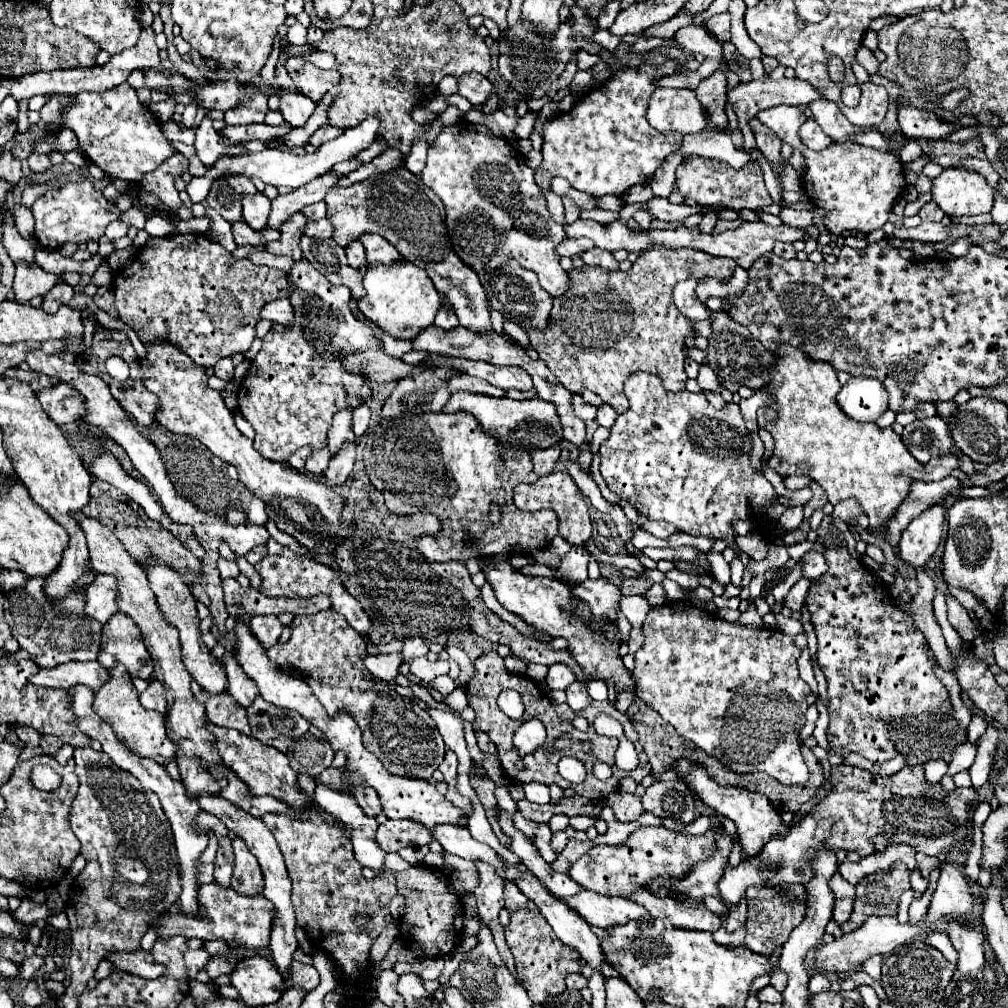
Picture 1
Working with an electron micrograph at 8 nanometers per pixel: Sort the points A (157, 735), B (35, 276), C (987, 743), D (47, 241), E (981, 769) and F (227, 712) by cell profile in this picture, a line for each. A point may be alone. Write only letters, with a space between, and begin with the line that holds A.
A
B
C E
D
F

